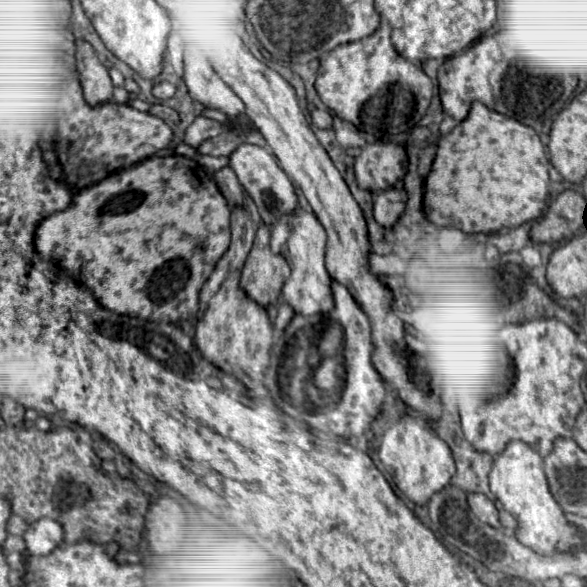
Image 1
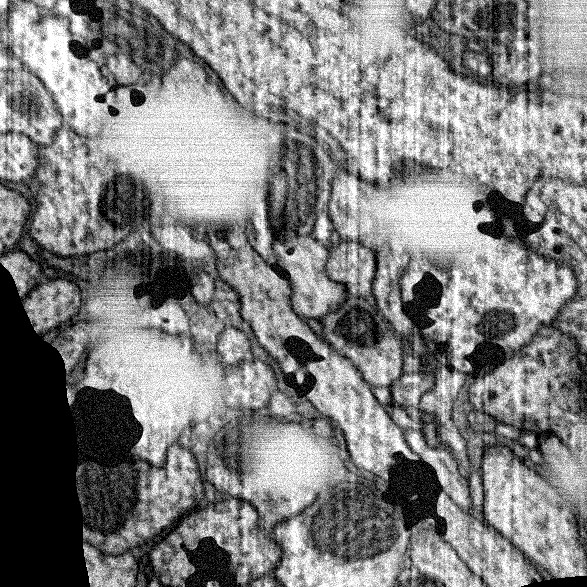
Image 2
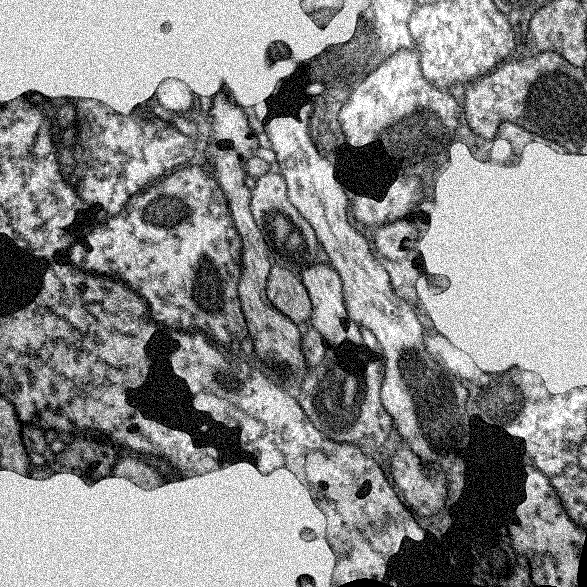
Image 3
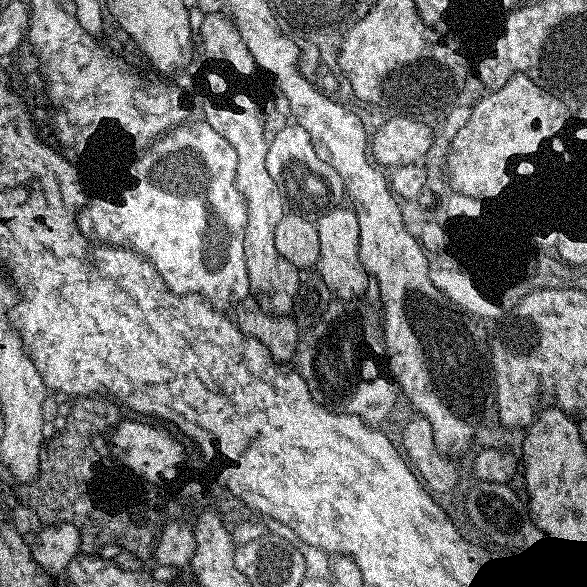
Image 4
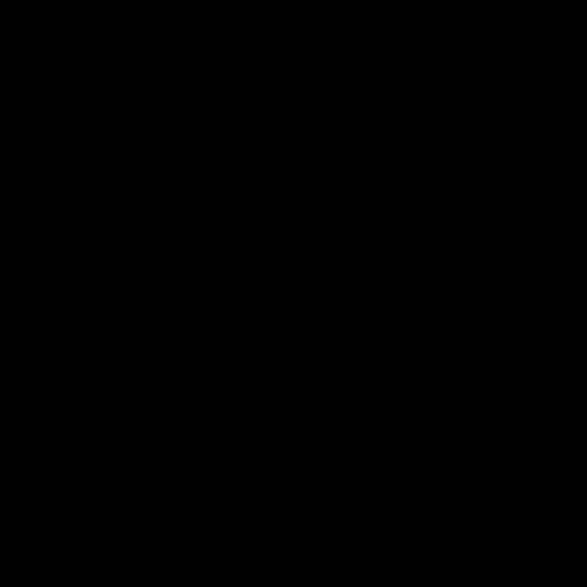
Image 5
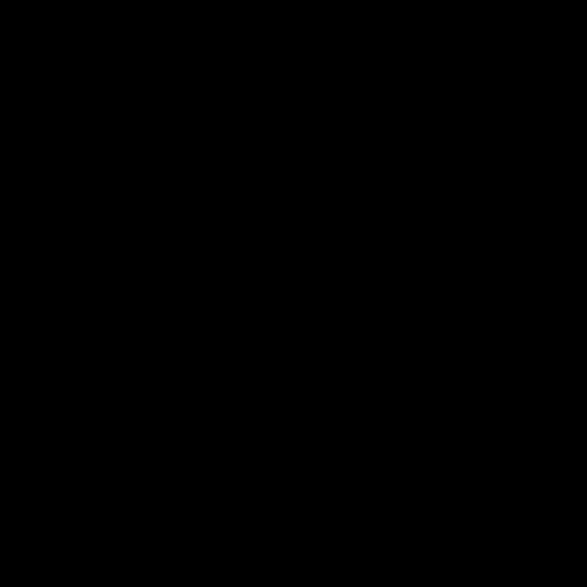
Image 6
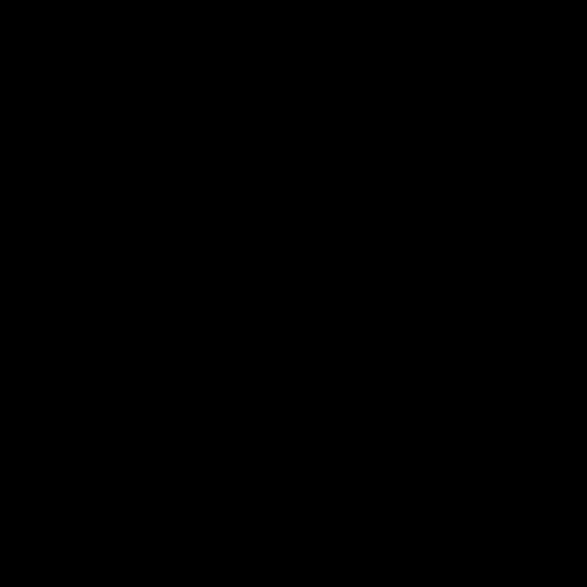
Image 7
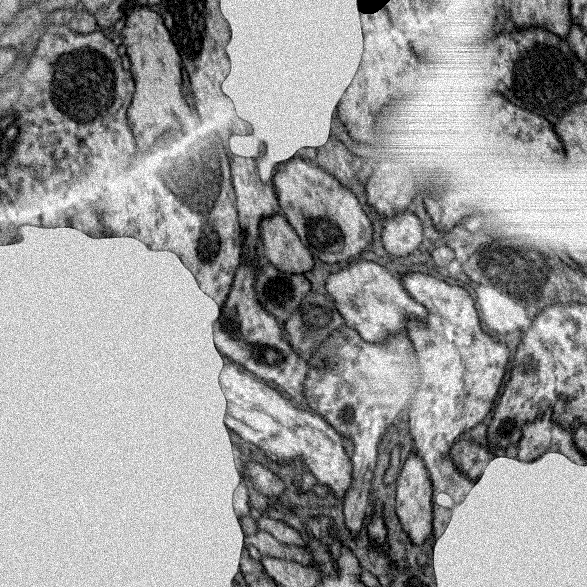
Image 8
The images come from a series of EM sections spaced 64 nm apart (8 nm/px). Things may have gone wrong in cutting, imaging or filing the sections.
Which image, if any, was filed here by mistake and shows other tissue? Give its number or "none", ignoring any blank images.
none

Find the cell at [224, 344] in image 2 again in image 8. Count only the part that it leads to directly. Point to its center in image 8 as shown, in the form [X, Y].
[402, 237]

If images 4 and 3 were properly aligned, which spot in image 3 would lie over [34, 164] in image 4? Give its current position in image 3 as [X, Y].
[42, 201]

